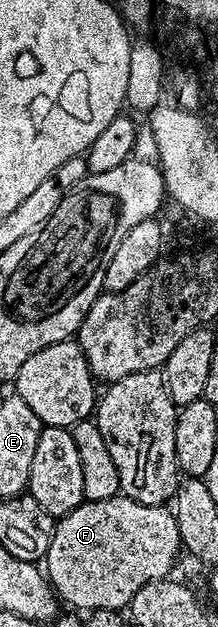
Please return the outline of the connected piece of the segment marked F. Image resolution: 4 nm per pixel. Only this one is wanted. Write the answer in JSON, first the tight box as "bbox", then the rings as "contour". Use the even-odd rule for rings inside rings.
{"bbox":[44,494,182,610],"contour":[[[119,494],[103,500],[86,500],[55,523],[52,542],[44,557],[44,572],[55,593],[74,607],[71,609],[122,610],[142,586],[148,586],[148,582],[167,579],[173,573],[170,571],[174,568],[174,559],[182,547],[180,530],[177,529],[176,518],[169,507],[141,504]]]}

